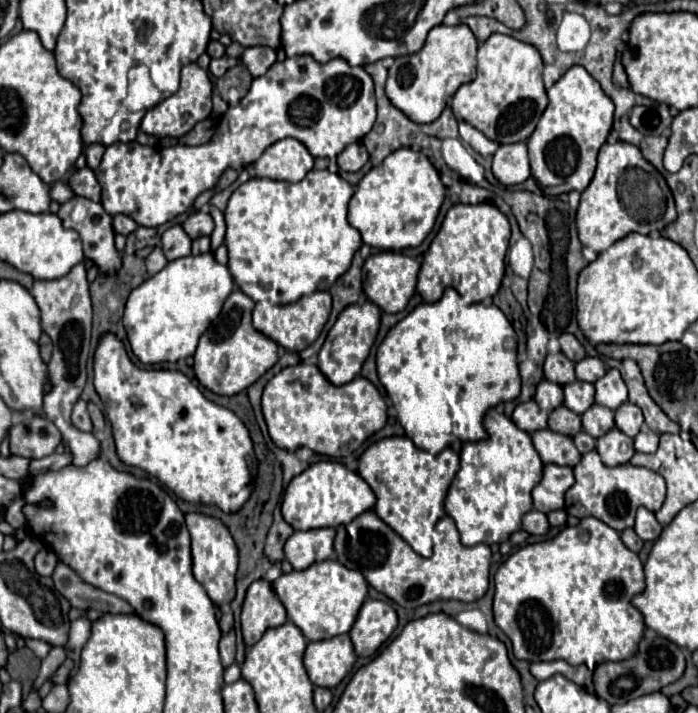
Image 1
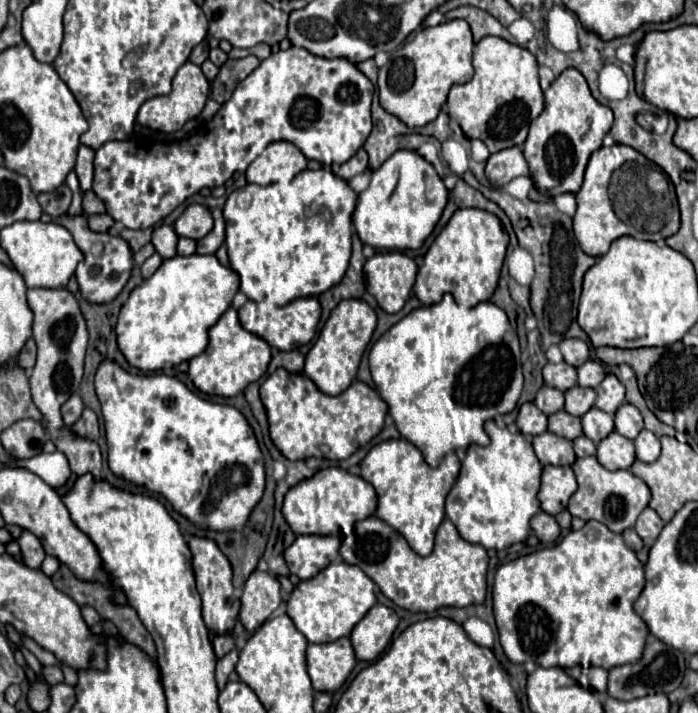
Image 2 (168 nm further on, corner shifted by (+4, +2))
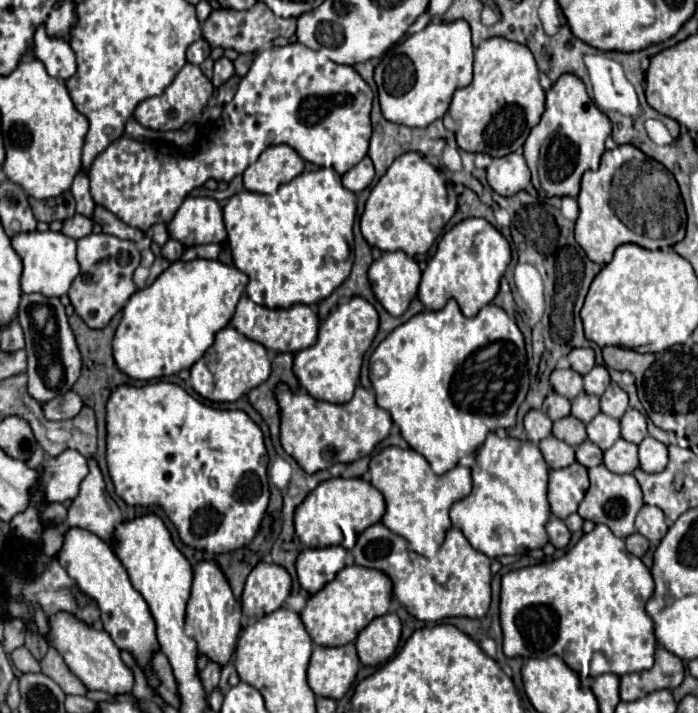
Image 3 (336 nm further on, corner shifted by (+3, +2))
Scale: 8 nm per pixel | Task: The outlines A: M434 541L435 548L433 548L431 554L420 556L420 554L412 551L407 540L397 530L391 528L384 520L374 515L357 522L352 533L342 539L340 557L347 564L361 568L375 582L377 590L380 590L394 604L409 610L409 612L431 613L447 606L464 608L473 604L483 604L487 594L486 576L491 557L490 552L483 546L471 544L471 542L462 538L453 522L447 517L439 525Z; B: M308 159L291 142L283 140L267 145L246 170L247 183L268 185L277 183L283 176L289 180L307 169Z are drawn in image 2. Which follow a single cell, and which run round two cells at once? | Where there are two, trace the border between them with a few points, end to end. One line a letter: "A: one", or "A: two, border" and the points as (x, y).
A: one
B: one

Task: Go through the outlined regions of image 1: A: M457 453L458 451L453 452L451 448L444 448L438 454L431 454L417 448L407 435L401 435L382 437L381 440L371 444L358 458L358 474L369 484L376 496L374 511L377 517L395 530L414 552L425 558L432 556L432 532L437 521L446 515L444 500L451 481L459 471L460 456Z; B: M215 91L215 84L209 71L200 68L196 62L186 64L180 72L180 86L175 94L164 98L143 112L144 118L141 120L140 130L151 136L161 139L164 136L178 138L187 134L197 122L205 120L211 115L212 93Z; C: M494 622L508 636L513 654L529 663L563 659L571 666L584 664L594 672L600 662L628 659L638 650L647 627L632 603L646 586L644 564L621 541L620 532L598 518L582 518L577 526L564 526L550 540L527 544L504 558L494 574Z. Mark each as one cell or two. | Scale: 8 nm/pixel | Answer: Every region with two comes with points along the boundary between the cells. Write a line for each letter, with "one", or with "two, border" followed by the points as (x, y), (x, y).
A: one
B: one
C: one

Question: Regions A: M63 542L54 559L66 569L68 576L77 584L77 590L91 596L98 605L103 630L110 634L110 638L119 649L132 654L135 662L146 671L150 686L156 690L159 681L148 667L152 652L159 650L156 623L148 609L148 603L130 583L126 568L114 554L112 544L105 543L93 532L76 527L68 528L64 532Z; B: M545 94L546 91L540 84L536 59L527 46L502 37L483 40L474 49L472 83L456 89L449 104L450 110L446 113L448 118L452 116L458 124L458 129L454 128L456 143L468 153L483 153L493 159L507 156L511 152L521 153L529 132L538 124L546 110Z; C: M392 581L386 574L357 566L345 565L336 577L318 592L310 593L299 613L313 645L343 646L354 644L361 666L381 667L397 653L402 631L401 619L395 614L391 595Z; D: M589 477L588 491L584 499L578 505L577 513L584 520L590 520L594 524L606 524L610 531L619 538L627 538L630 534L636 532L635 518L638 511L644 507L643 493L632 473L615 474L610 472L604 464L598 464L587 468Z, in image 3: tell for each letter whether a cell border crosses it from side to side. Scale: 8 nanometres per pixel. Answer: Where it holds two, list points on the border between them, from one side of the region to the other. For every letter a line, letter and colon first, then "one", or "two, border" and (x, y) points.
A: one
B: one
C: two, border (392, 609), (374, 617), (357, 634), (353, 643)
D: one

